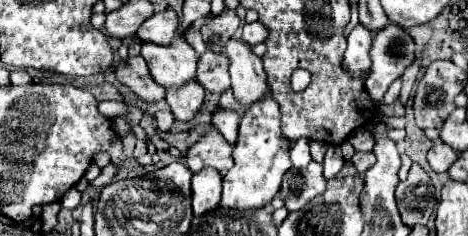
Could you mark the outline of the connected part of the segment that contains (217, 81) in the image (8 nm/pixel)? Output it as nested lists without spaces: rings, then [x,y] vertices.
[[[207,50],[205,54],[199,56],[195,80],[207,92],[221,94],[221,92],[225,92],[229,88],[229,70],[227,70],[227,66],[229,66],[227,56]]]

